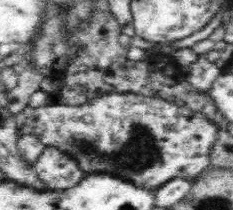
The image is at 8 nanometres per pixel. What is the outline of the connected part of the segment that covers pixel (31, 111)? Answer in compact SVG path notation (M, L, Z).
M107 94L83 106L51 104L33 108L27 105L16 115L19 134L35 133L41 137L45 145L54 144L66 149L78 160L85 172L115 172L148 188L157 188L170 178L197 176L209 165L208 150L217 132L216 126L208 116L203 118L189 108L134 94Z

